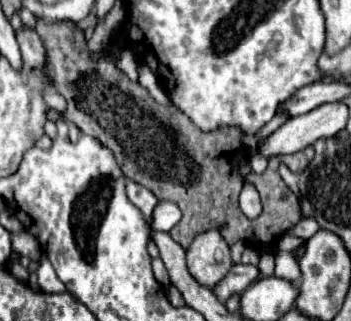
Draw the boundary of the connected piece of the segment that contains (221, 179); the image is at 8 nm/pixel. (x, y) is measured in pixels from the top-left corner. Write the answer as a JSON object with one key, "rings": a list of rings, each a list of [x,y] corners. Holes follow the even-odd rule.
{"rings":[[[37,18],[35,30],[47,48],[45,74],[49,76],[51,86],[67,100],[65,120],[75,122],[81,132],[99,138],[99,142],[111,148],[127,178],[149,188],[157,198],[171,200],[181,208],[183,232],[171,232],[171,238],[185,250],[197,234],[213,228],[221,232],[229,246],[237,240],[243,240],[245,244],[275,244],[287,230],[299,224],[303,218],[299,200],[277,172],[283,156],[273,156],[263,174],[249,172],[241,178],[241,148],[243,162],[247,160],[247,150],[241,144],[243,132],[237,126],[217,128],[213,132],[195,128],[193,120],[173,102],[169,102],[169,106],[157,104],[141,84],[129,80],[115,64],[95,58],[95,52],[87,46],[85,32],[69,20],[49,24],[43,18]],[[245,180],[257,186],[263,200],[263,212],[255,220],[249,220],[239,208],[237,198]]]}

